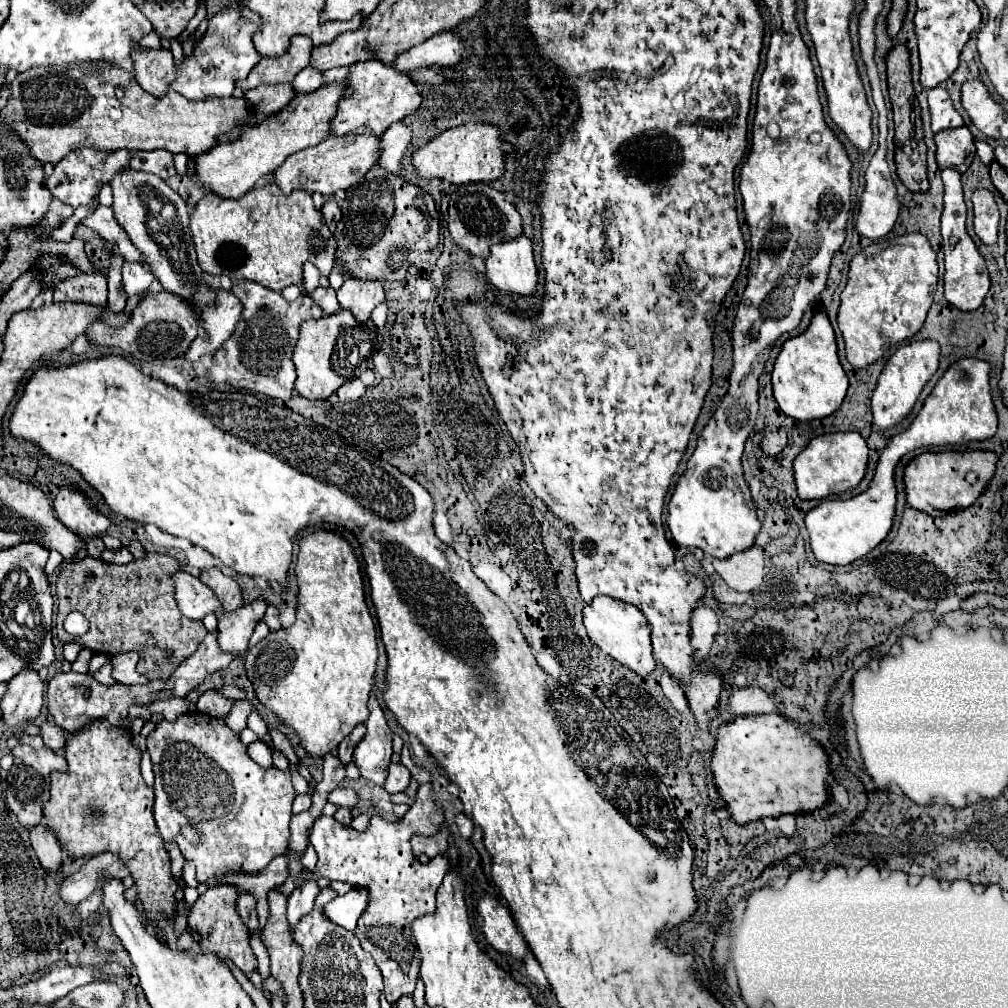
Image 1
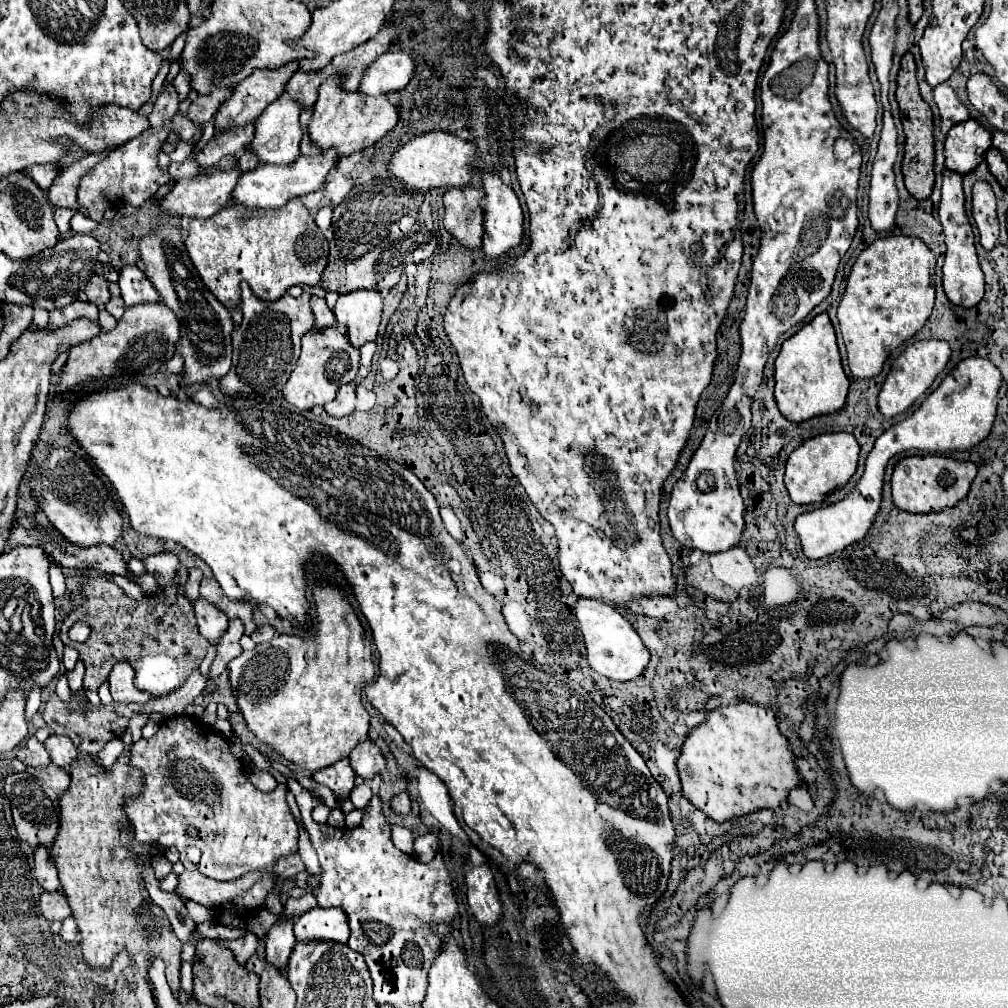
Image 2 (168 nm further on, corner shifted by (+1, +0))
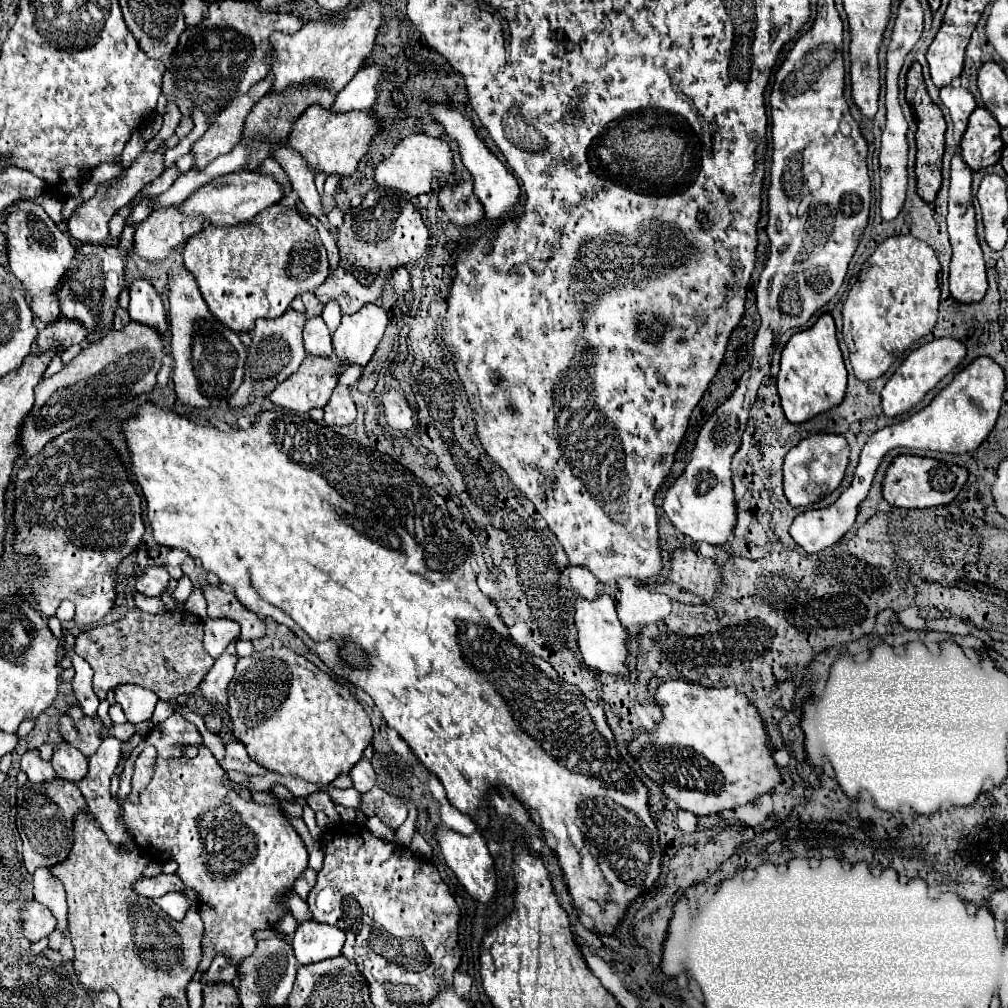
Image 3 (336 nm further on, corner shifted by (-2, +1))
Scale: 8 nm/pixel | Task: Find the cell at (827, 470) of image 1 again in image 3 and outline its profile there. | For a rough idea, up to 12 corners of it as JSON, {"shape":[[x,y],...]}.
{"shape":[[819,433],[785,455],[783,489],[793,507],[835,491],[851,447]]}

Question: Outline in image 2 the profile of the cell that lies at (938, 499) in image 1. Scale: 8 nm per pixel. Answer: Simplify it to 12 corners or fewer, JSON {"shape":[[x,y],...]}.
{"shape":[[944,456],[902,458],[892,502],[908,512],[958,504],[978,468]]}

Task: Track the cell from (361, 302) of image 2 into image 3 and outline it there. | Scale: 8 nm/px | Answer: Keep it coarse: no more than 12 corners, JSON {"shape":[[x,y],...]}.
{"shape":[[377,303],[343,313],[339,361],[367,365],[387,327]]}

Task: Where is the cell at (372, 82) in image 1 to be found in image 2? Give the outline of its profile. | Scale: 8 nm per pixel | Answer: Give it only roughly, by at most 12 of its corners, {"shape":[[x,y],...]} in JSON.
{"shape":[[330,76],[308,122],[312,144],[350,156],[398,122],[388,96]]}

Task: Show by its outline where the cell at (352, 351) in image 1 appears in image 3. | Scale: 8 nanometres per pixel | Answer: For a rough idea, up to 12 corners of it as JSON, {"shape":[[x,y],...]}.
{"shape":[[311,357],[269,395],[293,413],[325,407],[341,363]]}

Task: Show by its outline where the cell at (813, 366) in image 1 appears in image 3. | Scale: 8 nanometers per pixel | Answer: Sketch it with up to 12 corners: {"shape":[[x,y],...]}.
{"shape":[[823,313],[781,353],[781,407],[803,423],[837,407],[847,369]]}

